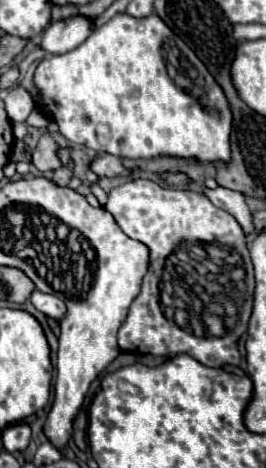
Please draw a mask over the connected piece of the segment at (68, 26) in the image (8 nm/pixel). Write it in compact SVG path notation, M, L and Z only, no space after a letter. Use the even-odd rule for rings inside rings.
M72 16L52 22L42 36L42 48L48 54L64 54L82 44L94 30L94 20L86 16Z

